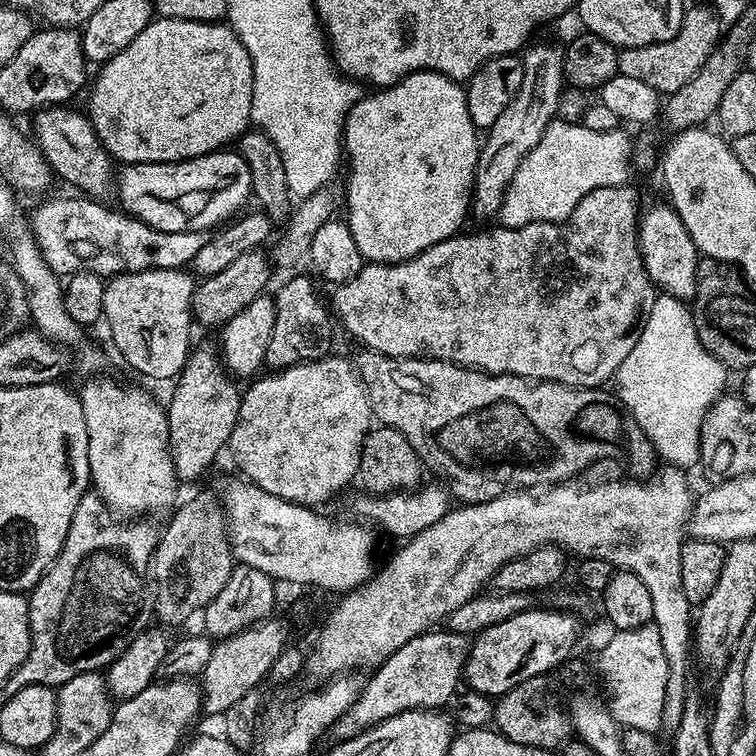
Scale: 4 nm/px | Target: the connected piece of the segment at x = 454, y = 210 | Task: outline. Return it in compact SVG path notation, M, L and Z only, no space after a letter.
M409 72L407 76L397 80L395 84L389 84L387 86L381 87L376 90L373 96L368 96L368 94L361 95L360 99L356 101L354 107L348 112L348 117L344 119L344 139L342 141L343 151L346 153L346 164L348 160L348 216L346 215L346 223L350 234L354 234L354 242L358 242L358 250L363 254L365 261L371 262L373 264L396 264L399 260L408 260L412 256L417 256L422 250L426 250L430 246L434 246L438 242L443 240L449 240L450 237L457 235L465 227L464 219L470 216L470 205L472 202L472 184L476 180L476 164L480 160L480 150L482 147L481 141L476 140L476 135L478 135L478 129L476 123L470 118L470 110L468 109L468 98L465 89L461 87L457 81L453 80L451 76L443 76L440 72Z

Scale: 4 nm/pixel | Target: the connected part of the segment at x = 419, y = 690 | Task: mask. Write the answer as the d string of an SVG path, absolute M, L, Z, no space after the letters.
M429 630L416 635L375 667L368 682L363 683L354 706L332 725L330 732L336 735L337 741L354 738L394 714L421 707L434 710L453 699L463 677L471 641L465 633L440 631Z

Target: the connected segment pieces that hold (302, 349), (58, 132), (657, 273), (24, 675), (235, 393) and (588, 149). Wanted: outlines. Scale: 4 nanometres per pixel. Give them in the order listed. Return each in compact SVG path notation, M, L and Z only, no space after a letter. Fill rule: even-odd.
M292 276L277 292L274 292L276 301L274 334L270 334L270 346L266 346L264 355L264 364L269 369L279 370L294 364L305 364L307 360L321 360L323 356L333 351L334 320L330 315L329 305L325 301L324 305L316 293L317 281L309 276Z
M50 104L43 108L36 109L36 136L38 147L48 159L48 165L52 167L57 177L65 176L76 189L85 197L101 202L107 201L108 195L113 195L118 184L118 176L112 172L114 157L105 148L100 140L96 128L91 119L83 111L75 112L64 104ZM84 191L84 192L83 192Z
M671 203L645 207L638 221L640 237L640 257L644 269L653 285L663 295L673 296L685 302L691 301L696 294L696 261L698 253L690 238L690 230L682 226L682 218L672 209Z
M95 491L84 493L78 502L78 510L74 510L64 549L46 569L44 577L30 590L28 613L32 645L26 659L7 680L6 688L9 693L35 684L59 686L70 682L70 678L78 674L107 669L109 664L120 657L122 650L130 646L133 638L153 623L154 596L149 585L148 588L144 585L144 576L151 569L156 540L146 529L135 528L132 524L135 523L118 518L117 513Z
M212 348L191 349L184 371L175 381L176 389L172 392L172 401L166 404L168 414L168 442L172 449L172 461L176 467L176 475L181 481L196 480L215 460L220 451L225 451L228 439L238 418L240 409L241 389L236 389L237 381L226 371L219 351Z
M553 122L545 128L542 138L520 160L508 189L504 192L504 201L498 213L498 220L503 227L517 228L534 220L566 220L576 208L578 202L590 190L628 184L628 168L632 159L633 141L628 141L624 130L590 130L583 122Z

